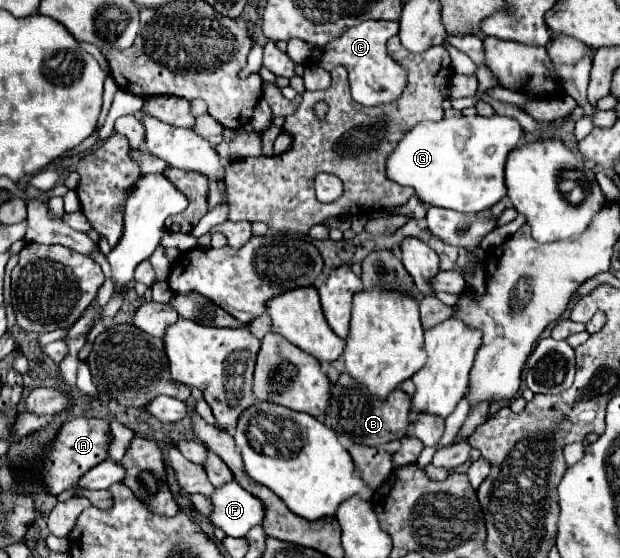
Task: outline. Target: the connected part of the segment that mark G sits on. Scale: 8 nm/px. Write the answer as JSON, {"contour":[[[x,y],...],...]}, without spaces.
{"contour":[[[453,115],[453,117],[443,117],[441,121],[421,121],[417,123],[407,135],[401,139],[401,143],[391,151],[387,157],[387,179],[415,189],[415,195],[419,201],[425,205],[435,205],[435,207],[445,207],[461,213],[479,213],[489,207],[493,207],[497,201],[501,201],[507,195],[505,189],[505,161],[507,153],[515,149],[523,139],[523,129],[521,125],[511,119],[511,117],[501,117],[501,115],[491,115],[491,117],[465,117],[465,115]]]}

